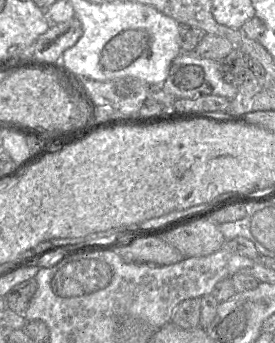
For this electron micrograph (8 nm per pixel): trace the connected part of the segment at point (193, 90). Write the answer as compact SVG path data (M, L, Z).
M181 53L171 63L163 89L175 98L217 95L231 100L238 88L223 80L217 61Z

